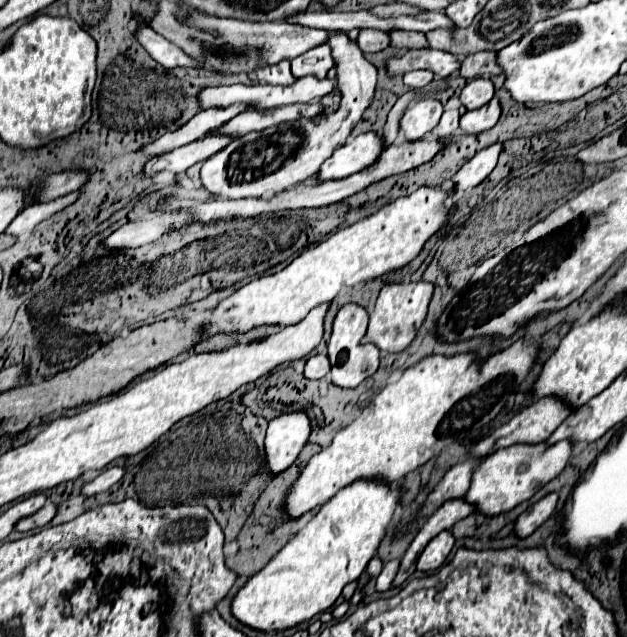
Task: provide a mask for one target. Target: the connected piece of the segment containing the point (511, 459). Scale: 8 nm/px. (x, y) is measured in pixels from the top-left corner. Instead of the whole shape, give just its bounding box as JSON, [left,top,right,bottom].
[465,439,573,515]

